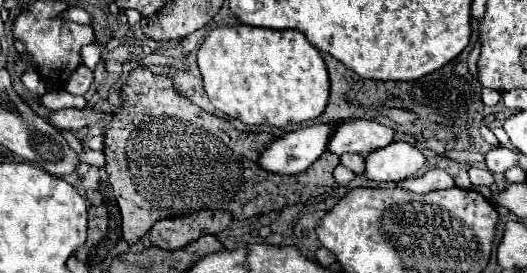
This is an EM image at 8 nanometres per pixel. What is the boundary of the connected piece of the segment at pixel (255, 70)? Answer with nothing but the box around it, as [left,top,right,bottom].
[197,25,331,125]

